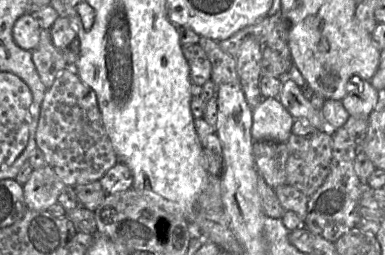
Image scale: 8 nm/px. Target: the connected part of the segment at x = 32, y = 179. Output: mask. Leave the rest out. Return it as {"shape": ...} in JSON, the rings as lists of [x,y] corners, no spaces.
{"shape":[[[49,165],[34,169],[23,185],[24,199],[29,210],[47,211],[58,202],[65,184]]]}

